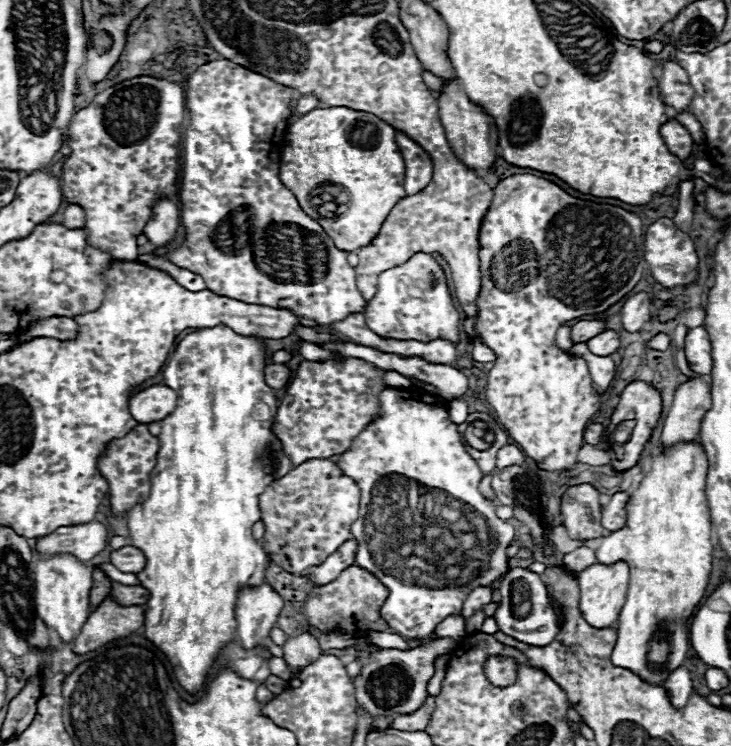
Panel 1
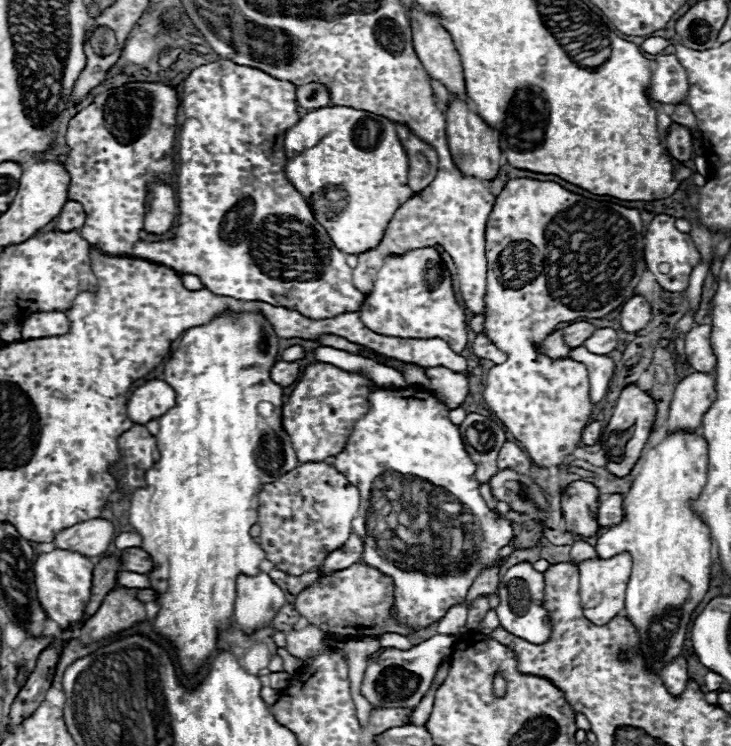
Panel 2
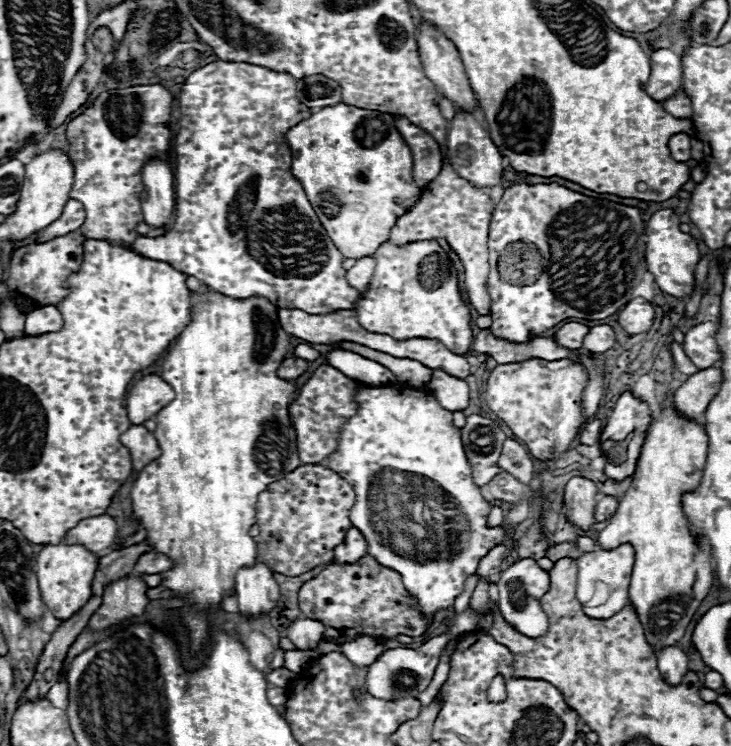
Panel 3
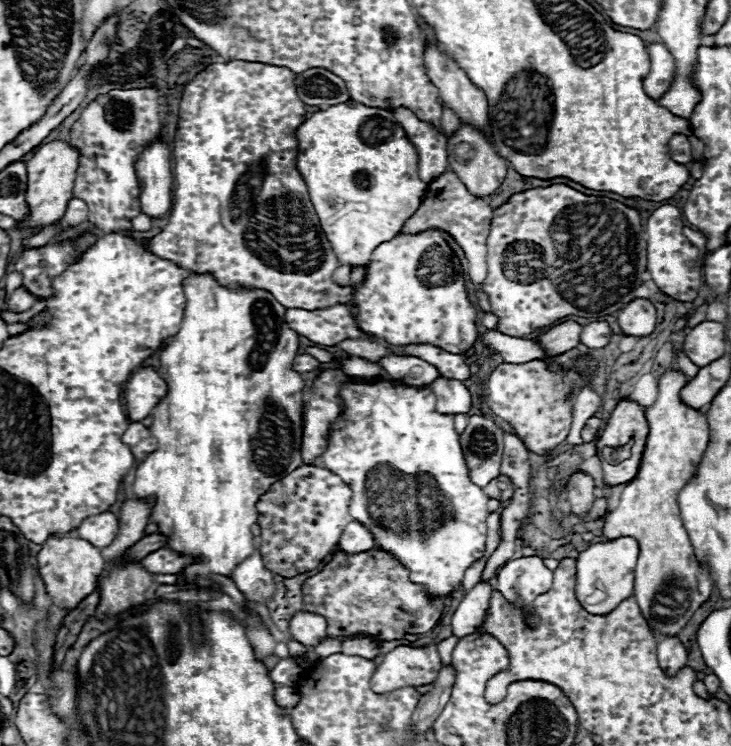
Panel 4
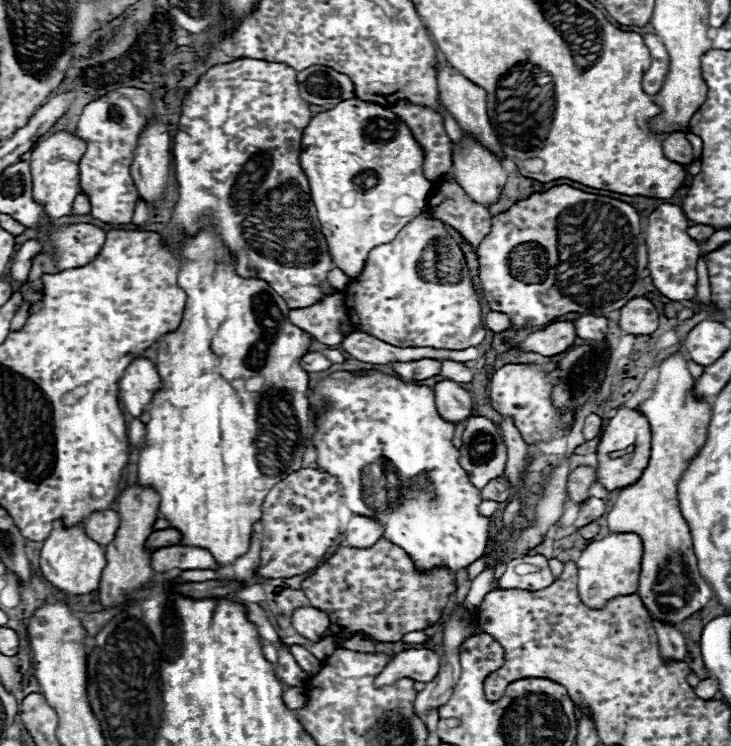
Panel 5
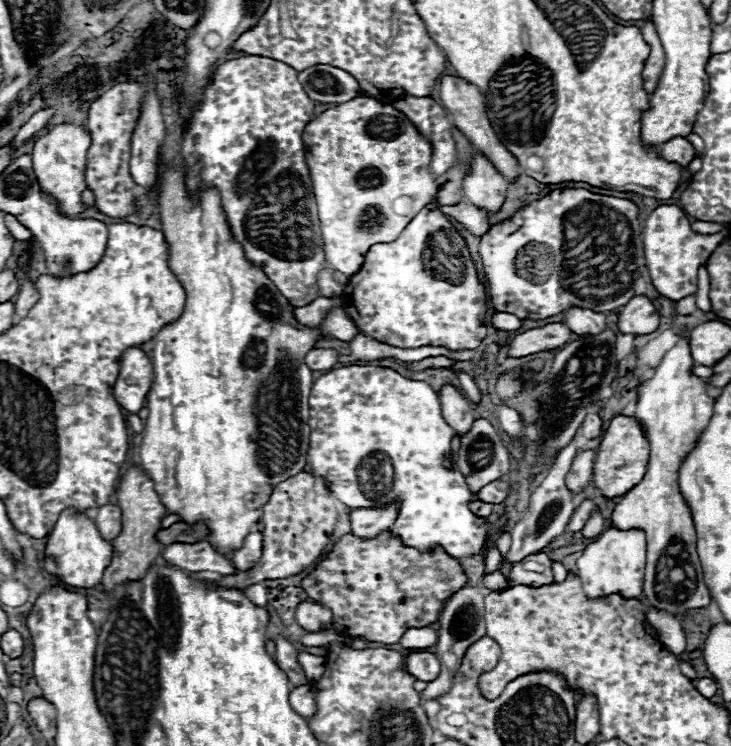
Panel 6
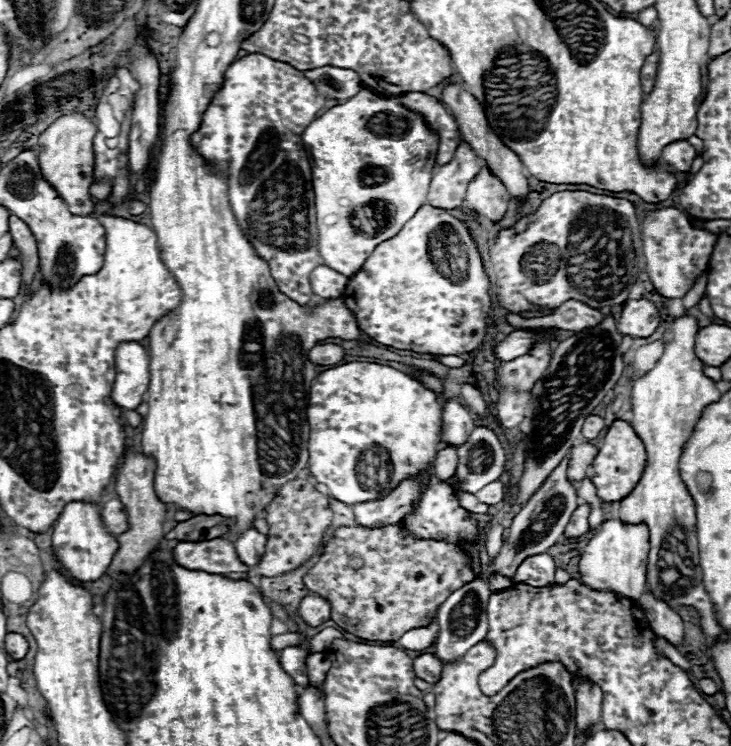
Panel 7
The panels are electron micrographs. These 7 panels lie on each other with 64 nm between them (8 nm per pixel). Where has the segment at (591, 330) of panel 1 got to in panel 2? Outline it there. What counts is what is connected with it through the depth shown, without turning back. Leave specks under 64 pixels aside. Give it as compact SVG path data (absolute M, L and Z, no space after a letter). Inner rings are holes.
M574 322L568 328L564 328L564 340L570 348L576 348L580 344L584 344L584 340L588 336L592 336L596 330L596 326L592 326L590 322Z

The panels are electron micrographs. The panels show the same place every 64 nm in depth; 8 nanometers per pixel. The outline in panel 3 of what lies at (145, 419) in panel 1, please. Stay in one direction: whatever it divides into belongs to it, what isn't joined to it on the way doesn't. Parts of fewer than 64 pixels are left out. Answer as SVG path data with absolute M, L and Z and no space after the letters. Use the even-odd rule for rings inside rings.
M156 374L140 378L126 396L126 410L132 424L142 424L150 420L160 408L166 408L172 402L172 388Z

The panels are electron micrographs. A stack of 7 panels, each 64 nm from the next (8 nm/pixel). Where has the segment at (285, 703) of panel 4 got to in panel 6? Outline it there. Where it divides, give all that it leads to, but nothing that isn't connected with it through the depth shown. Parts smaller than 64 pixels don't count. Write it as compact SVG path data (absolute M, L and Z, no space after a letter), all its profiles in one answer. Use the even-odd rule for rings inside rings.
M306 684L304 688L292 688L288 702L292 704L292 710L296 710L300 716L310 718L316 710L314 704L314 688L310 684Z

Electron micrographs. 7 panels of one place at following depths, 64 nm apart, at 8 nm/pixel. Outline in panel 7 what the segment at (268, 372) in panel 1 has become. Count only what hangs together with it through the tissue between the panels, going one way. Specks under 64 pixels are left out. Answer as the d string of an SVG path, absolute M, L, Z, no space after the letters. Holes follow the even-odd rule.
M324 344L324 346L314 346L308 352L308 358L312 360L312 364L318 366L334 366L344 358L344 350L336 344Z

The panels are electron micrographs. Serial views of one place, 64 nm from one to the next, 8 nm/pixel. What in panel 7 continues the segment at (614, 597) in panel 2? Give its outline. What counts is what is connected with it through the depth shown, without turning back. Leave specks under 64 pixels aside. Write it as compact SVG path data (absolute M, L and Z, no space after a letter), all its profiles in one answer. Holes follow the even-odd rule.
M606 520L586 544L578 570L580 580L596 592L616 592L638 600L646 590L646 566L648 566L648 526L646 524L622 524L616 520Z

